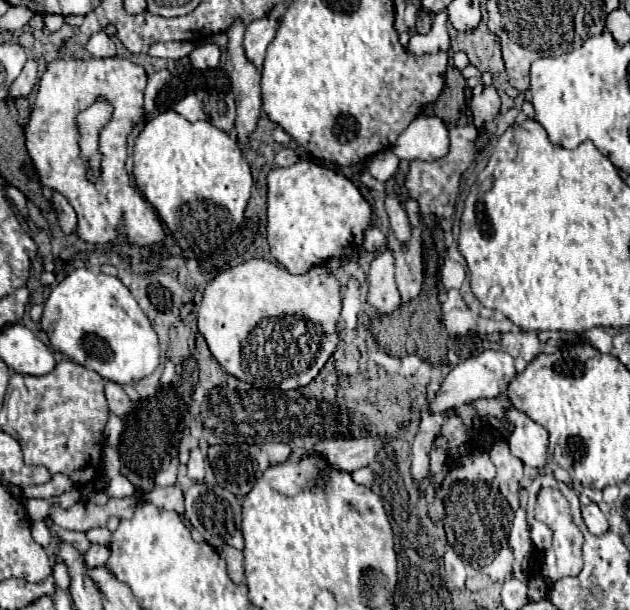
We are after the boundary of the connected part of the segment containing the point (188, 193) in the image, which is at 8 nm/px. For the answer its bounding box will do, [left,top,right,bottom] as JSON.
[134,110,252,252]

